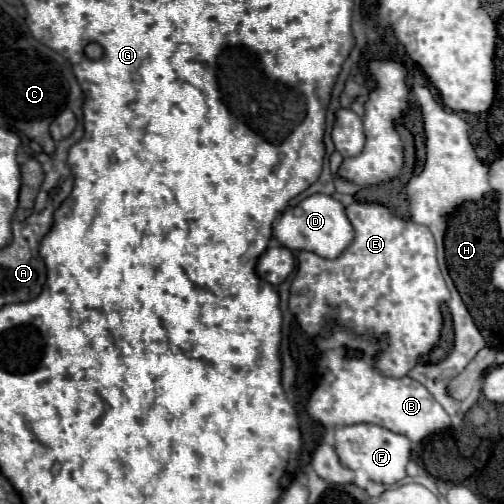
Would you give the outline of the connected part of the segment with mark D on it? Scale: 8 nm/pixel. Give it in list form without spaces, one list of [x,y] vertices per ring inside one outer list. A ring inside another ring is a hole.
[[[313,194],[301,200],[297,206],[287,208],[273,224],[275,238],[289,250],[313,252],[321,258],[337,258],[353,240],[353,228],[345,216],[345,208],[331,196]]]

